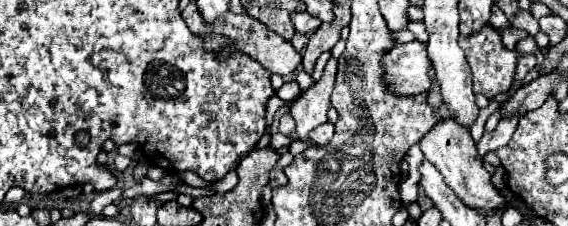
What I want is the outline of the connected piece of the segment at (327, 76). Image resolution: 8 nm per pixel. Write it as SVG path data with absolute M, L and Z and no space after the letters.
M331 58L325 66L323 78L291 104L289 114L297 124L297 136L301 140L307 140L313 128L327 122L327 108L331 104L329 96L335 84L335 74L337 74L337 60Z

